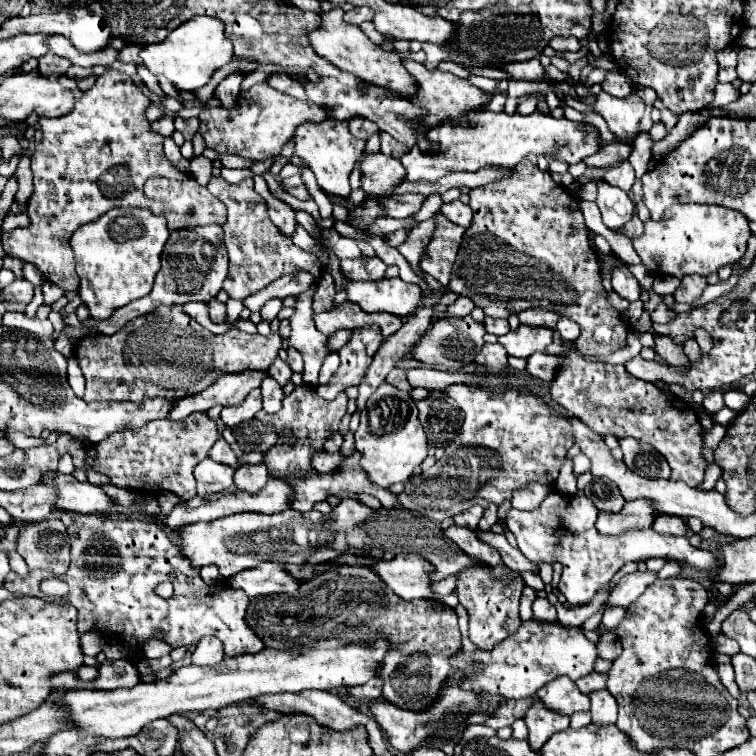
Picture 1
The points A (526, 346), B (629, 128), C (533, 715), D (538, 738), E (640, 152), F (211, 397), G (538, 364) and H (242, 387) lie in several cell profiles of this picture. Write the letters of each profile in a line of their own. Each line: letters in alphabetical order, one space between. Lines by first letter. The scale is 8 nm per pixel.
A
B
C D
E
F H
G

